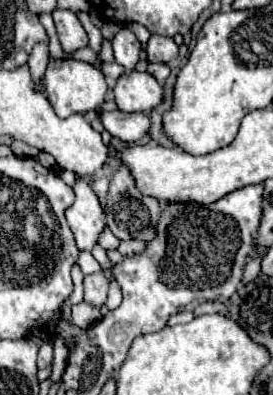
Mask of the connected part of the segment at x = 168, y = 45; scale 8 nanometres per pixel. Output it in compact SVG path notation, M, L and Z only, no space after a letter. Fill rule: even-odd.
M152 35L146 43L148 63L170 63L178 57L178 45L170 37Z

